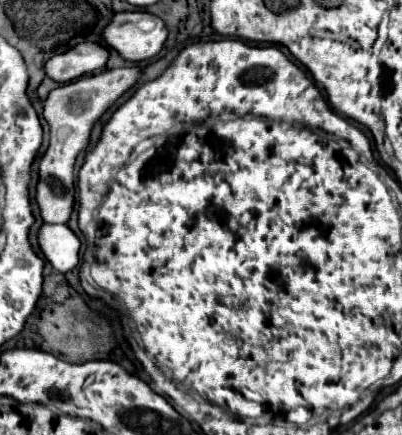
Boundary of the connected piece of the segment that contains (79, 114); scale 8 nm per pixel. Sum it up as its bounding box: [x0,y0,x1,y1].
[35,66,141,224]

